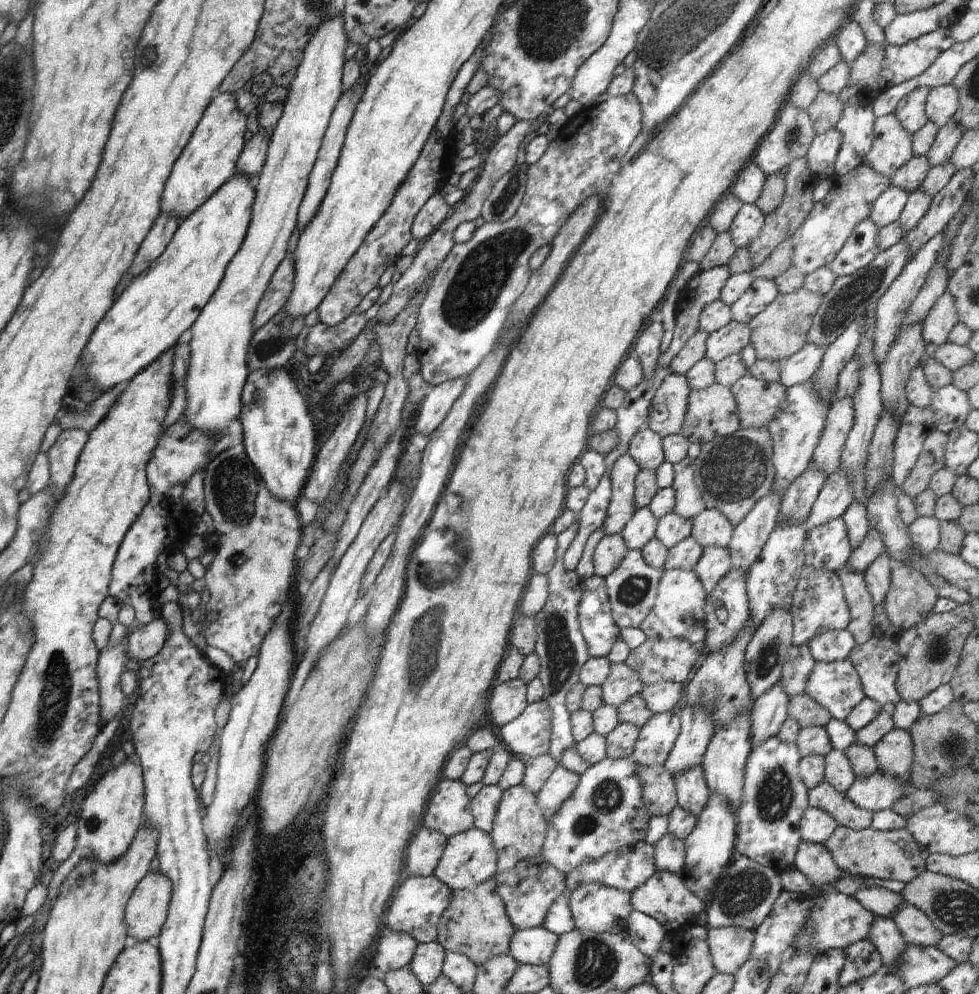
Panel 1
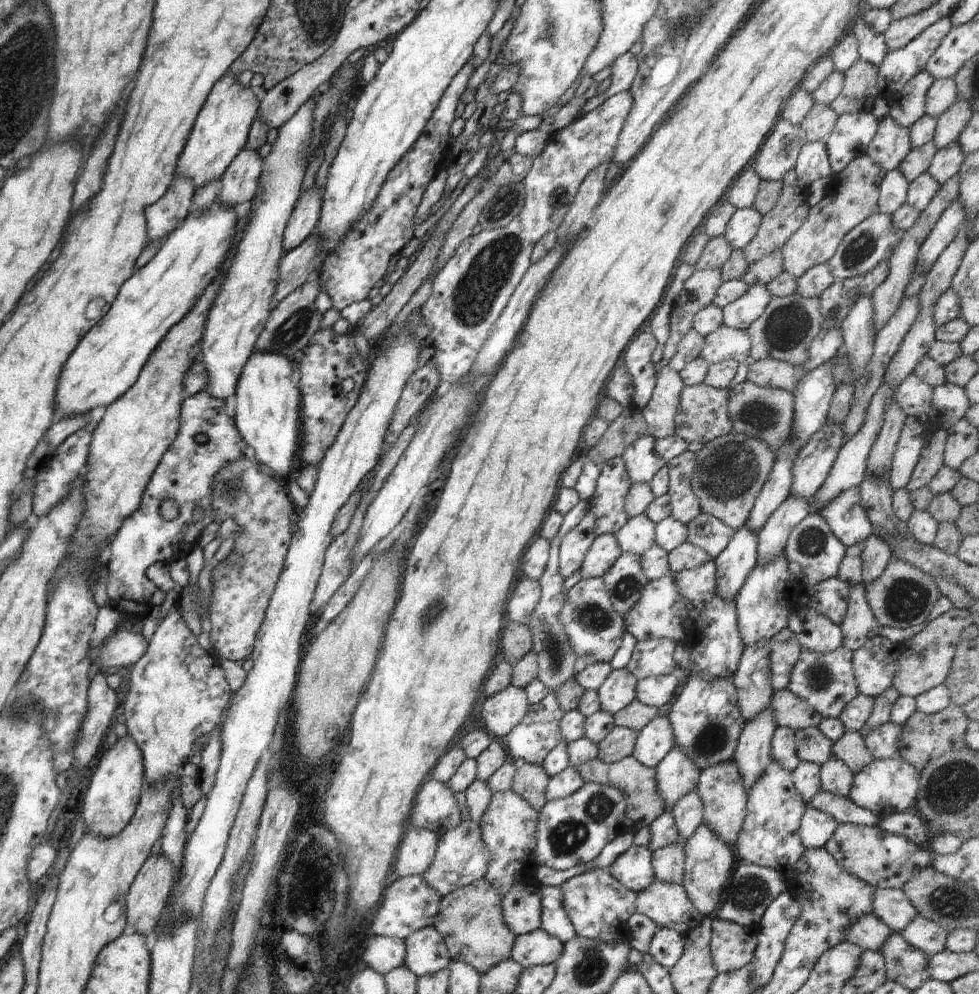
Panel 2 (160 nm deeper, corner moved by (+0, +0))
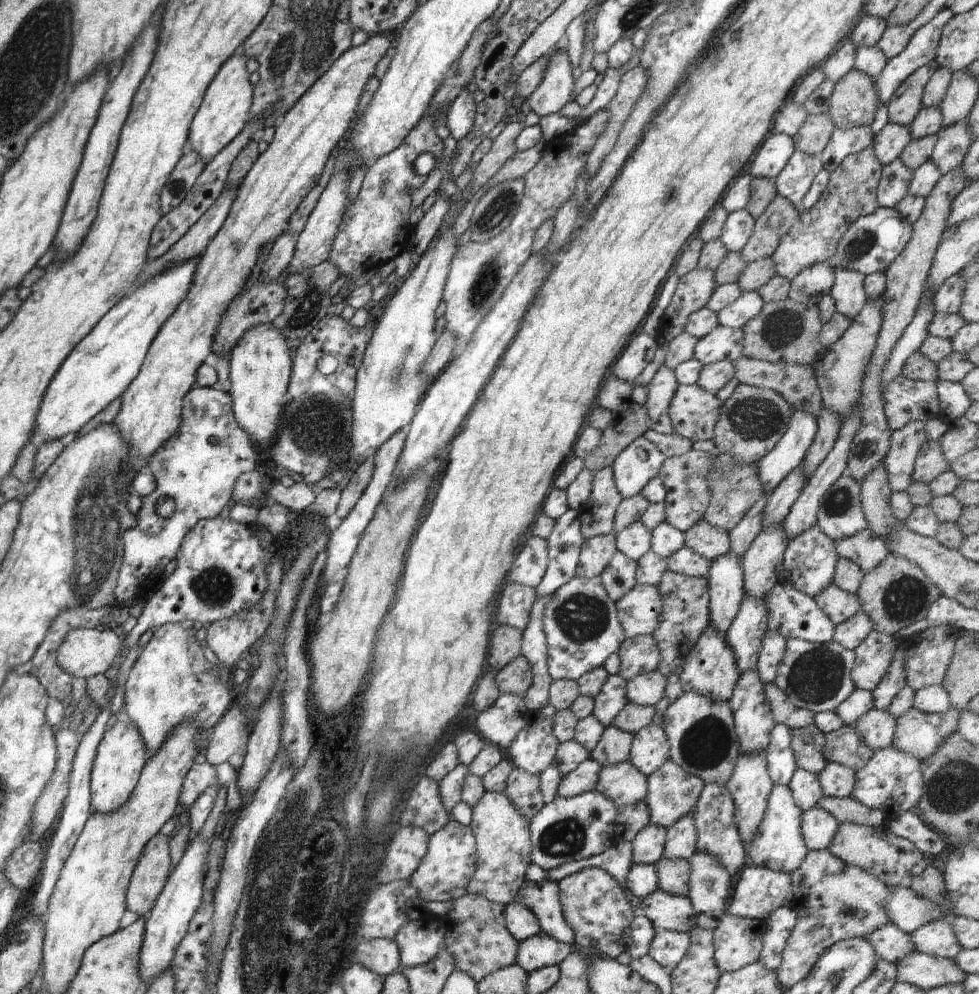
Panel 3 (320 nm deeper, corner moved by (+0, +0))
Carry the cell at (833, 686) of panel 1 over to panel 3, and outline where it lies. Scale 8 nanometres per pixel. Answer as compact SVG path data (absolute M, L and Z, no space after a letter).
M798 638L787 640L786 647L786 654L782 658L782 664L778 666L778 674L773 684L786 694L794 707L808 710L814 715L820 712L835 712L856 690L851 678L855 664L854 651L847 650L838 642L816 644Z

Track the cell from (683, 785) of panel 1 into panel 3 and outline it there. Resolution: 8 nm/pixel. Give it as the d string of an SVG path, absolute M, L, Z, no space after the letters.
M694 812L682 816L667 829L663 858L690 859L697 848Z

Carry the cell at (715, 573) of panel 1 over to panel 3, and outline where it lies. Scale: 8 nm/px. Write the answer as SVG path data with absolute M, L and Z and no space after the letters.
M667 571L657 586L662 594L662 614L659 616L658 628L651 634L658 644L658 650L662 652L662 660L658 664L657 672L666 677L670 674L680 675L684 668L686 654L694 649L700 634L709 626L708 580Z

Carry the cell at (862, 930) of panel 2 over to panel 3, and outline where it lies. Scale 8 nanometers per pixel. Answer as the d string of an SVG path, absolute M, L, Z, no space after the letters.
M884 924L881 928L874 928L864 940L870 942L872 950L888 963L898 964L906 954L914 952L912 936L902 932L896 925Z

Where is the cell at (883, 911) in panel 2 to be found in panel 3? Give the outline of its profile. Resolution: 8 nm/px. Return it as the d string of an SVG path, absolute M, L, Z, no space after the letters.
M905 887L892 890L886 912L888 912L890 923L910 935L920 926L934 922L934 920L950 920L930 900L914 894L912 890Z

